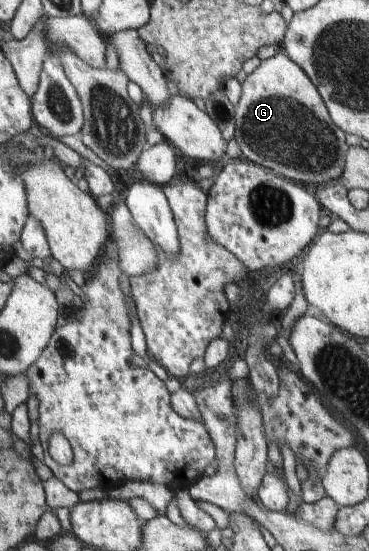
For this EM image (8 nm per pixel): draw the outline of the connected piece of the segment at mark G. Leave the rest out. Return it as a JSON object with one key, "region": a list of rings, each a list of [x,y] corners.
{"region":[[[276,52],[271,58],[261,61],[255,71],[247,76],[243,83],[242,97],[235,106],[235,121],[234,138],[241,148],[243,157],[253,163],[272,169],[280,176],[290,177],[295,182],[303,182],[312,187],[338,180],[343,174],[342,165],[346,165],[347,156],[345,133],[332,124],[318,89],[286,52]]]}

